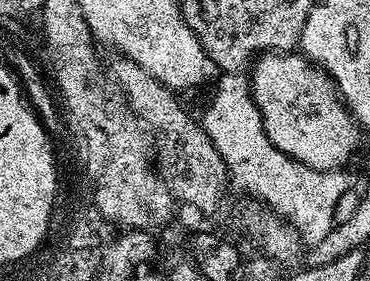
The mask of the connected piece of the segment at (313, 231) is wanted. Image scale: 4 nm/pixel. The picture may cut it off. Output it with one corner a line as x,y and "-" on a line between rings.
251,98
233,100
230,104
215,101
205,112
203,127
215,150
219,150
219,158
223,158
234,189
242,188
243,191
258,196
265,203
262,205
288,222
306,245
318,244
323,238
327,238
327,234
331,234
338,219
337,207
353,184
348,171
315,170
283,154
283,150
279,150
271,142
271,138
267,138
261,112

